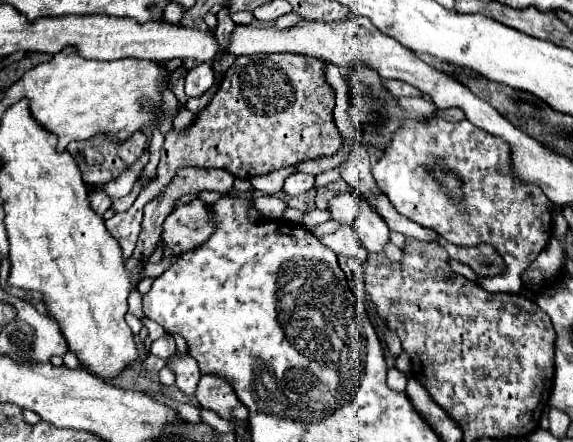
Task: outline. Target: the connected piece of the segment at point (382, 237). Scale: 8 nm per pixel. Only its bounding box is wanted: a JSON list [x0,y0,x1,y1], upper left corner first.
[354,196,390,252]

